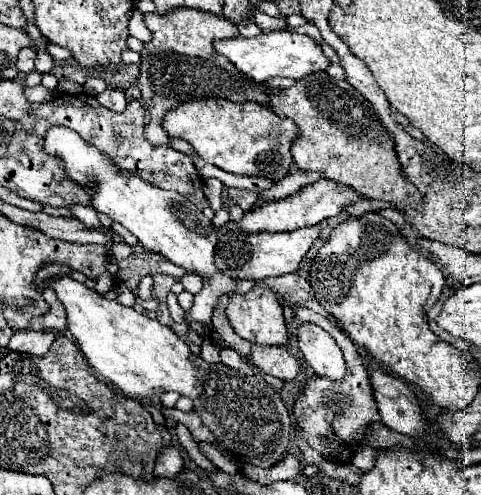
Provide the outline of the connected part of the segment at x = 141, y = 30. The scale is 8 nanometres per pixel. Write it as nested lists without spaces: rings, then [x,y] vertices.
[[[134,8],[132,16],[130,16],[130,22],[128,22],[128,28],[130,28],[130,34],[134,38],[138,38],[142,42],[148,42],[150,40],[150,30],[144,26],[142,18],[144,18],[144,14],[138,8]]]

